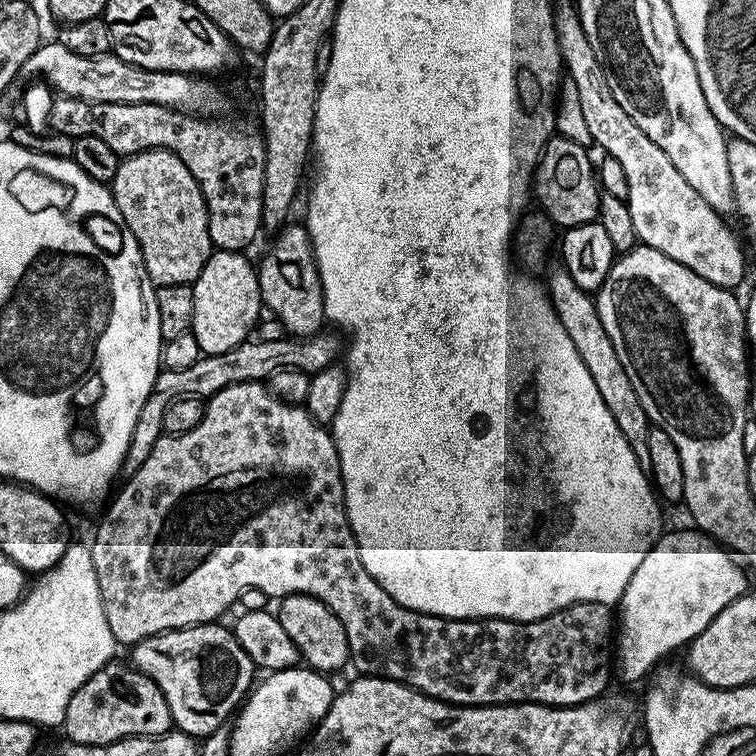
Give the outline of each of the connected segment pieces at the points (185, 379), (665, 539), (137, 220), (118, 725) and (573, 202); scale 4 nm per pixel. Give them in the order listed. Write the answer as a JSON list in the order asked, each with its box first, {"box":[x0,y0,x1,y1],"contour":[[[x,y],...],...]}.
[{"box":[123,330,346,476],"contour":[[[321,330],[312,336],[285,334],[273,340],[249,338],[222,354],[210,354],[209,356],[201,354],[198,362],[186,366],[186,370],[164,368],[156,375],[154,390],[150,390],[150,398],[146,398],[146,406],[142,406],[142,414],[138,414],[138,422],[134,422],[134,434],[130,434],[130,446],[126,450],[123,475],[133,476],[138,466],[146,462],[150,450],[154,450],[156,437],[164,432],[164,415],[170,402],[183,396],[207,398],[218,394],[218,390],[226,390],[226,386],[234,386],[238,382],[264,382],[278,370],[298,370],[311,374],[318,370],[331,368],[339,361],[336,360],[339,356],[341,359],[346,344],[339,331],[328,331]]]},{"box":[618,531,749,680],"contour":[[[691,531],[692,532],[672,532],[669,536],[667,536],[667,534],[661,535],[656,543],[653,544],[652,549],[646,554],[646,558],[642,558],[638,570],[634,570],[634,578],[630,578],[630,582],[622,594],[618,605],[618,672],[619,675],[621,672],[628,680],[640,680],[644,675],[647,677],[649,673],[663,661],[660,660],[663,656],[668,656],[671,652],[678,651],[680,647],[681,651],[685,646],[691,644],[692,639],[698,634],[702,634],[702,630],[706,630],[706,626],[710,626],[710,622],[714,622],[714,618],[718,618],[718,614],[722,614],[722,610],[726,606],[730,606],[730,602],[734,602],[738,597],[749,591],[749,573],[741,567],[737,557],[729,552],[727,548],[713,542],[709,537],[701,534],[699,531]]]},{"box":[110,148,214,286],"contour":[[[165,148],[125,156],[110,191],[130,234],[140,247],[148,277],[156,286],[193,285],[214,251],[202,190],[182,158]]]},{"box":[62,662,173,746],"contour":[[[111,662],[102,666],[70,698],[62,732],[73,744],[102,746],[131,736],[165,736],[173,728],[170,706],[166,706],[166,698],[156,683],[131,663]]]},{"box":[531,134,602,230],"contour":[[[554,134],[544,143],[540,160],[532,178],[531,191],[534,200],[547,214],[557,229],[567,230],[583,224],[593,223],[600,212],[600,196],[602,189],[594,171],[594,160],[588,157],[589,149],[578,142],[570,142],[570,138]]]}]

